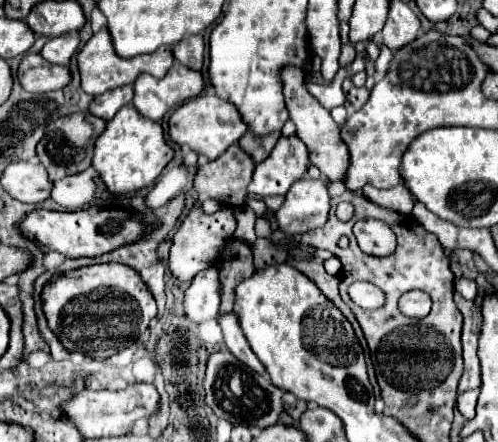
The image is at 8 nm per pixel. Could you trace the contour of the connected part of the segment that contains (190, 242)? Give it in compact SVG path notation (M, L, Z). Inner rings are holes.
M194 206L188 216L184 218L184 222L180 224L172 248L170 248L170 270L172 274L180 280L180 282L188 282L192 280L200 270L212 266L218 260L218 254L222 254L222 248L226 246L226 242L232 240L234 236L234 228L236 228L236 220L230 208L220 210L216 214L204 214L200 206Z

